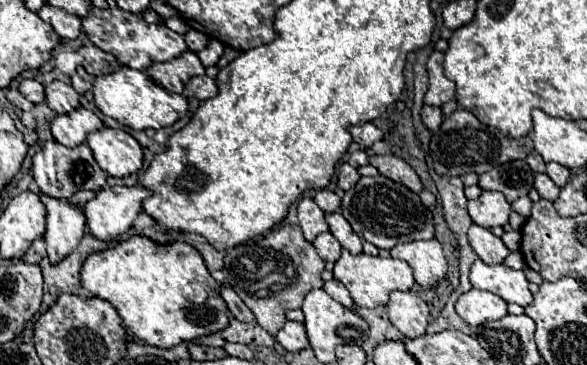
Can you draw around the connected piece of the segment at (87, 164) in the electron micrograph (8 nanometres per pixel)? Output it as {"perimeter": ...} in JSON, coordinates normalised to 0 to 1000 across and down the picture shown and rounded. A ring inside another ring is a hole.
{"perimeter":[[[95,384],[75,389],[72,411],[65,422],[58,422],[55,433],[55,482],[61,493],[61,504],[68,510],[68,532],[89,537],[95,548],[116,548],[123,532],[136,526],[136,521],[170,521],[181,510],[181,488],[184,477],[164,449],[157,411],[147,395],[116,405],[99,395]]]}

